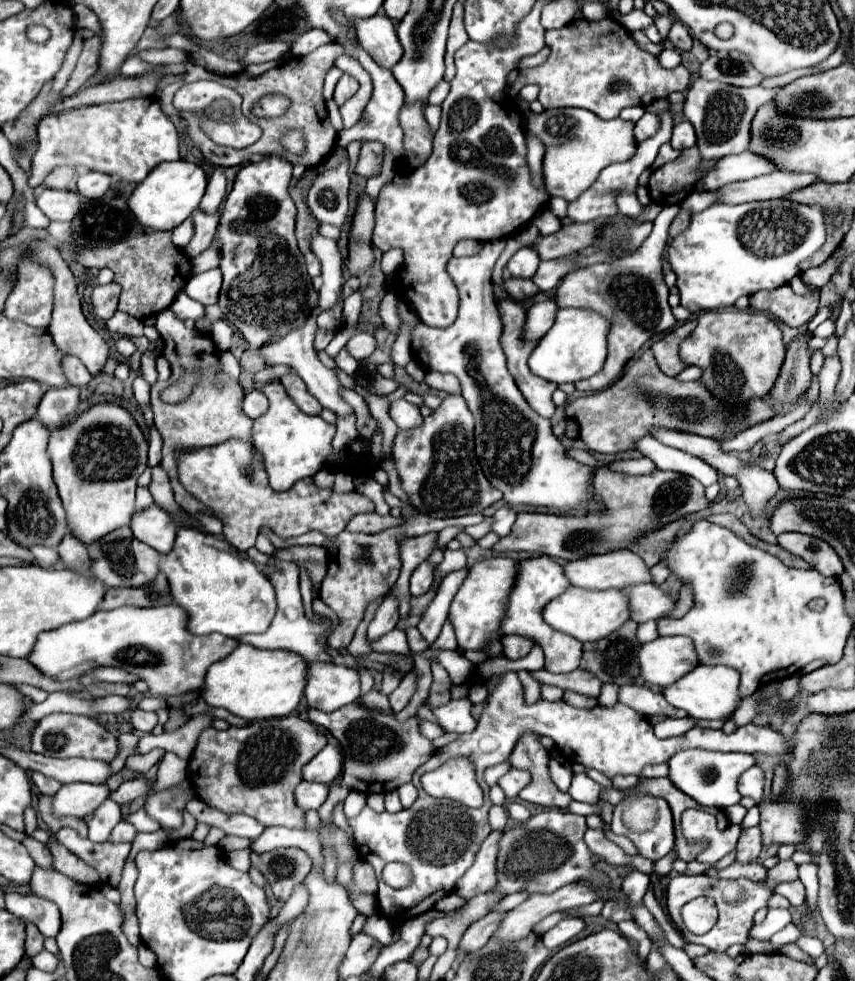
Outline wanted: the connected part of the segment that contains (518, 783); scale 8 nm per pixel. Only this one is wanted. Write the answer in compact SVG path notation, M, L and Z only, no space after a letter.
M511 768L505 776L499 778L499 786L503 788L507 800L513 800L517 798L517 794L531 782L531 774L529 770L517 770L517 768Z

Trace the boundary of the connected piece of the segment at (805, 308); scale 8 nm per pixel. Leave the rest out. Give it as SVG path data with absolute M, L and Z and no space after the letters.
M789 284L779 286L771 292L753 294L749 298L749 308L755 312L767 312L777 316L791 328L805 326L819 308L819 290L815 289L809 296L797 296Z

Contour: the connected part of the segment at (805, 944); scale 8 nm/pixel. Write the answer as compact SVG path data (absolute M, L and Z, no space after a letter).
M802 936L796 943L804 952L812 957L817 955L818 958L825 951L822 942L818 938Z

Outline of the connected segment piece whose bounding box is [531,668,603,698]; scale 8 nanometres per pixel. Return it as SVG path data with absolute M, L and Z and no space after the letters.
M577 668L569 674L551 674L545 670L537 670L531 674L535 680L539 680L541 684L549 684L549 686L557 686L561 690L571 690L577 694L585 694L591 698L597 698L601 692L601 682L597 678L593 678L593 674Z

